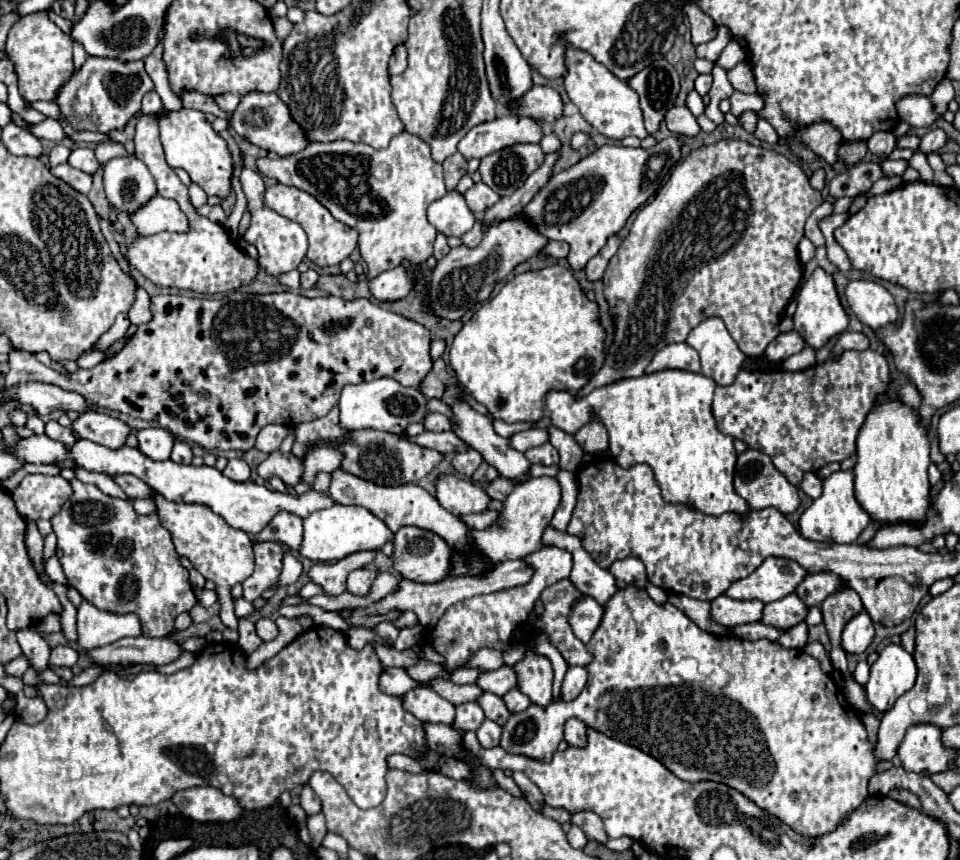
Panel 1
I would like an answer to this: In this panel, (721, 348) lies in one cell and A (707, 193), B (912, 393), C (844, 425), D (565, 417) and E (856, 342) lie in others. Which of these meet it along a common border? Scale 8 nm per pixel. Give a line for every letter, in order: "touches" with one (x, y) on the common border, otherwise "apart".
A: touches (725, 327)
B: apart
C: touches (732, 381)
D: touches (709, 377)
E: apart

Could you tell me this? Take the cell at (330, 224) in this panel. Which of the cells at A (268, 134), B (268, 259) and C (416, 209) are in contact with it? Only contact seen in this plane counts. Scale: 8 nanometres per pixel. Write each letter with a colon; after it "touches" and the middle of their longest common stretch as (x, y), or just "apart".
A: apart
B: touches (288, 219)
C: touches (324, 206)

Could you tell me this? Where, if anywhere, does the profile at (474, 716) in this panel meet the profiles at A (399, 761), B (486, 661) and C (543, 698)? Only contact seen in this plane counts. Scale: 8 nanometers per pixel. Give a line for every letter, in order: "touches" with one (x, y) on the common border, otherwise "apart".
A: apart
B: apart
C: apart

